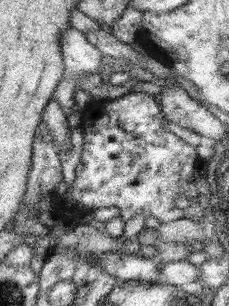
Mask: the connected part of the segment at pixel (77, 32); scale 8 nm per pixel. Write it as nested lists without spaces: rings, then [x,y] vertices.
[[[66,27],[61,34],[59,45],[65,66],[64,76],[77,86],[84,73],[98,72],[103,54],[88,42],[81,29]]]

